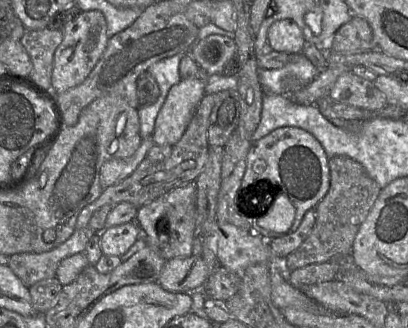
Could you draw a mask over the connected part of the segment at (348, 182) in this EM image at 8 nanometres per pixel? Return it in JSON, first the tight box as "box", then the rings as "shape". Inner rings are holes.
{"box":[284,156,382,271],"shape":[[[347,156],[329,158],[329,169],[330,188],[315,207],[315,225],[299,248],[284,258],[286,270],[292,271],[310,264],[326,263],[340,256],[351,257],[355,236],[382,190],[359,162]]]}

